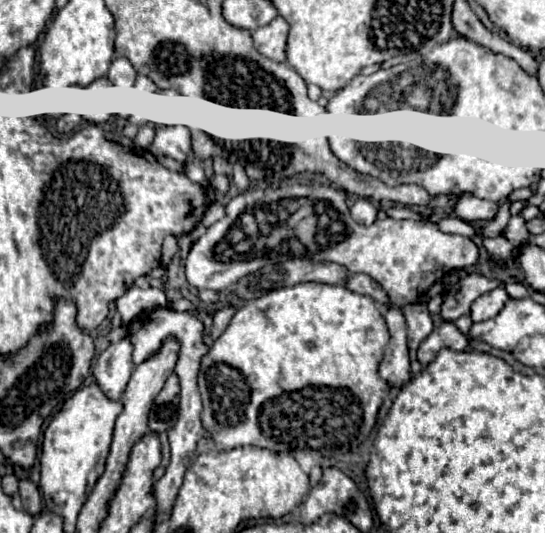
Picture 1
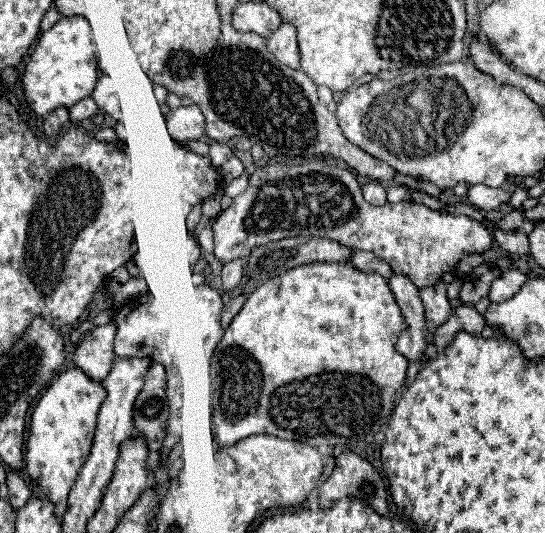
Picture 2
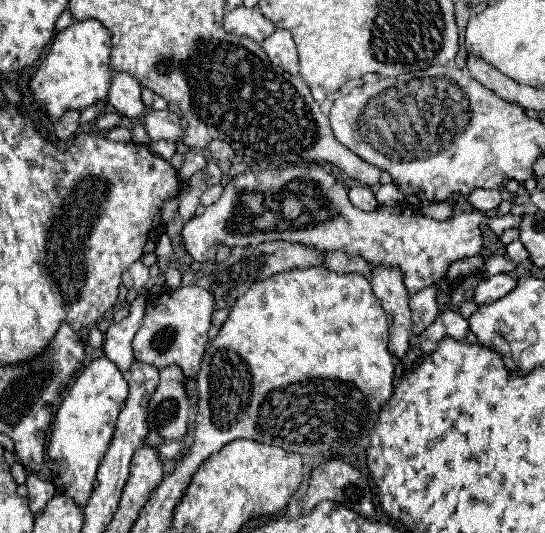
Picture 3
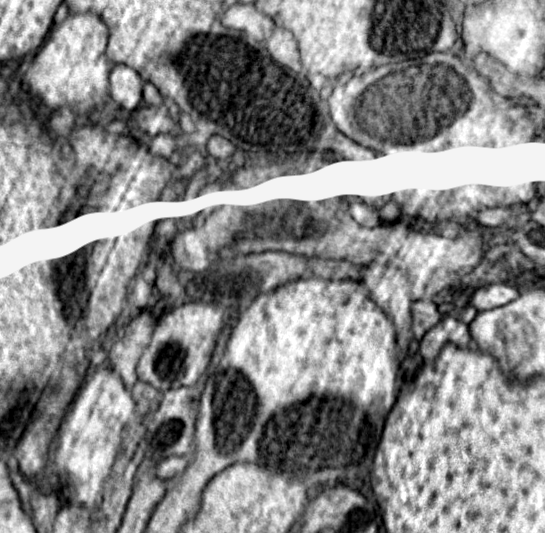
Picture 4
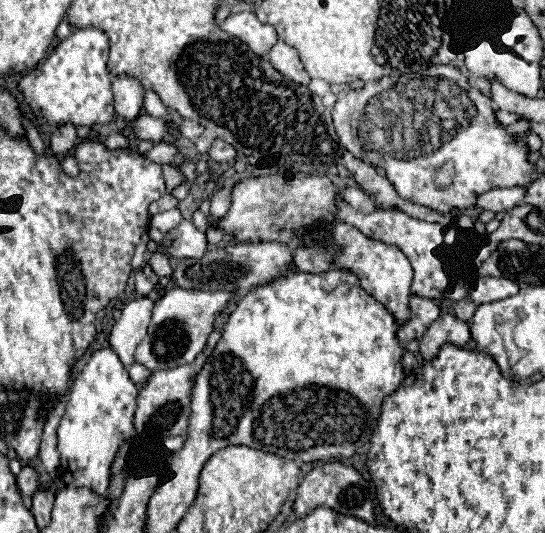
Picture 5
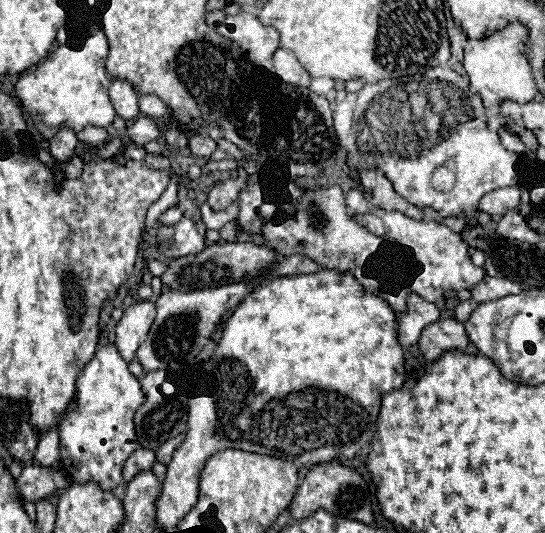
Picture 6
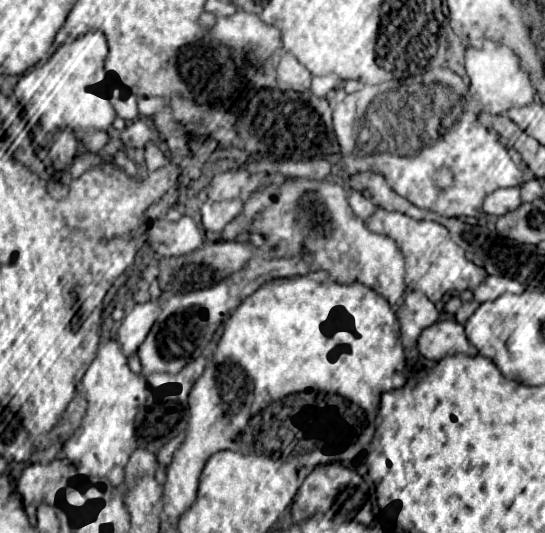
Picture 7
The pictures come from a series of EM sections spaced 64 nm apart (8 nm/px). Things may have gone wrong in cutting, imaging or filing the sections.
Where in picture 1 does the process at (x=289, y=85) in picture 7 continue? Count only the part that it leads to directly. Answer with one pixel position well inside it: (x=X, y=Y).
(x=272, y=41)

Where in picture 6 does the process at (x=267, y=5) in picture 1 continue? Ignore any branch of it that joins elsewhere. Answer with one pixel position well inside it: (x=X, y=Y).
(x=258, y=44)

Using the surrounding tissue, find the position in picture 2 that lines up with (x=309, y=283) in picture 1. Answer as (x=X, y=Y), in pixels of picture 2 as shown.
(x=325, y=260)

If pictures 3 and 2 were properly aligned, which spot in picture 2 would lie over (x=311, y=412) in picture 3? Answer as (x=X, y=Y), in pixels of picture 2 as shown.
(x=325, y=409)

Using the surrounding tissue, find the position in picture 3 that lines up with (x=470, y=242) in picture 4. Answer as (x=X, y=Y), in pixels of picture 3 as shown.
(x=467, y=228)

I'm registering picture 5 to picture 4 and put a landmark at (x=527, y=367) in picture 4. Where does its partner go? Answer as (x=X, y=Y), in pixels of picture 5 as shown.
(x=526, y=364)

